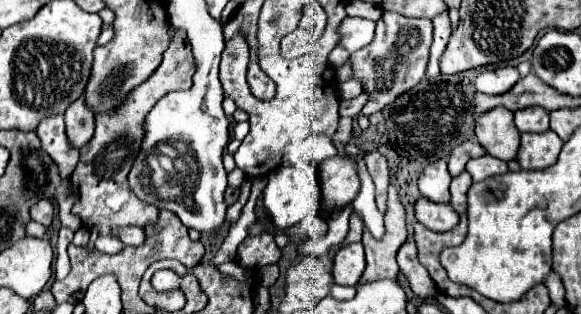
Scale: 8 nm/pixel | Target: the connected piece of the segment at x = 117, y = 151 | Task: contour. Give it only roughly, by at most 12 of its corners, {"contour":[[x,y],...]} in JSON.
{"contour":[[185,31],[117,111],[95,115],[73,213],[101,235],[145,227],[159,209],[130,190],[145,115],[193,85]]}

